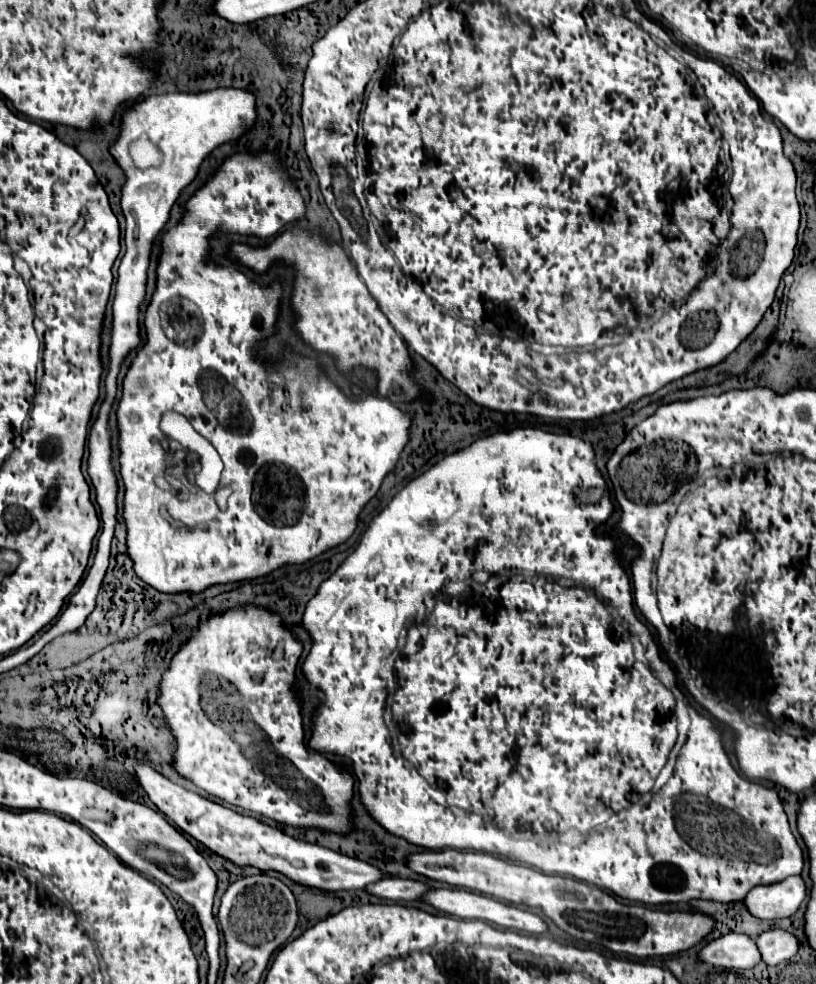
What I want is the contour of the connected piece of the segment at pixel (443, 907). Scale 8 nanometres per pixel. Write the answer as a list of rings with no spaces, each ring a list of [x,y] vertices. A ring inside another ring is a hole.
[[[436,888],[424,896],[424,902],[428,902],[430,906],[434,906],[436,910],[440,910],[448,916],[458,916],[458,918],[468,918],[468,920],[472,920],[472,918],[486,920],[486,922],[494,922],[494,924],[510,928],[510,930],[520,930],[520,932],[528,932],[528,934],[544,934],[548,930],[546,922],[540,916],[536,916],[534,912],[504,904],[500,900],[494,900],[490,896],[478,894],[472,890],[464,890],[464,888]]]

